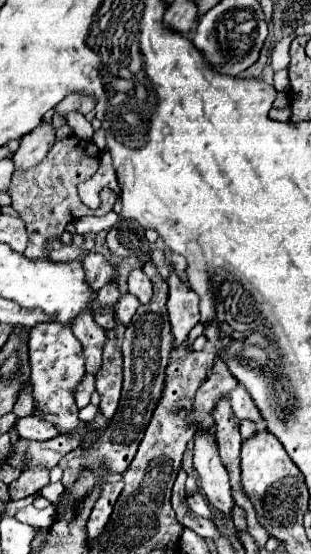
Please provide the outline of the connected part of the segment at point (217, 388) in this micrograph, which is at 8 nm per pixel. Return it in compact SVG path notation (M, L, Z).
M221 357L215 359L215 365L211 369L211 375L201 385L201 389L195 395L193 401L193 421L199 423L199 429L211 429L213 427L213 407L221 397L227 397L229 391L237 387L237 381L233 375L229 375L229 369L221 361Z

